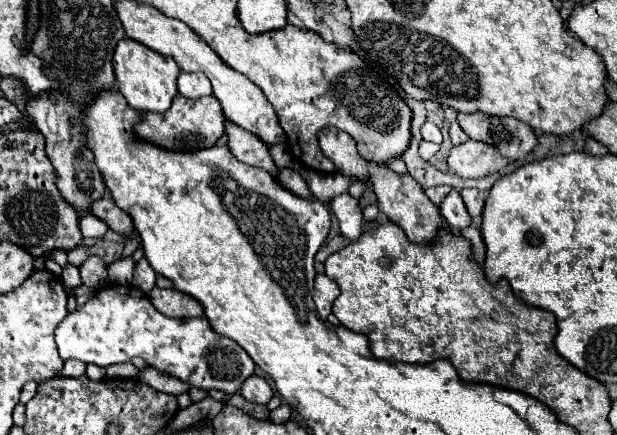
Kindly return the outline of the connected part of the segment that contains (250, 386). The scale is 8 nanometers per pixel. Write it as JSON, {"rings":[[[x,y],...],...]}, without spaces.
{"rings":[[[252,374],[250,378],[246,378],[246,382],[240,388],[240,394],[248,400],[248,402],[256,402],[256,404],[268,404],[268,400],[274,396],[270,384],[266,382],[266,378]]]}

